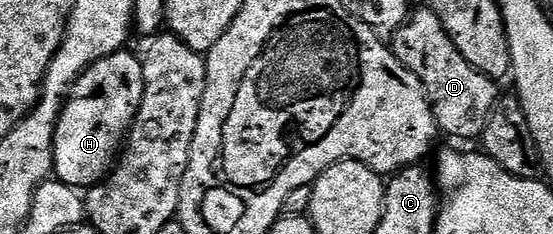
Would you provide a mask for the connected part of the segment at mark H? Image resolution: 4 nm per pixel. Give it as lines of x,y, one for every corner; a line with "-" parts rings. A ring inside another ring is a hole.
130,50
100,58
100,62
86,68
62,105
54,135
53,175
79,190
101,184
119,159
120,149
130,134
143,98
142,61

